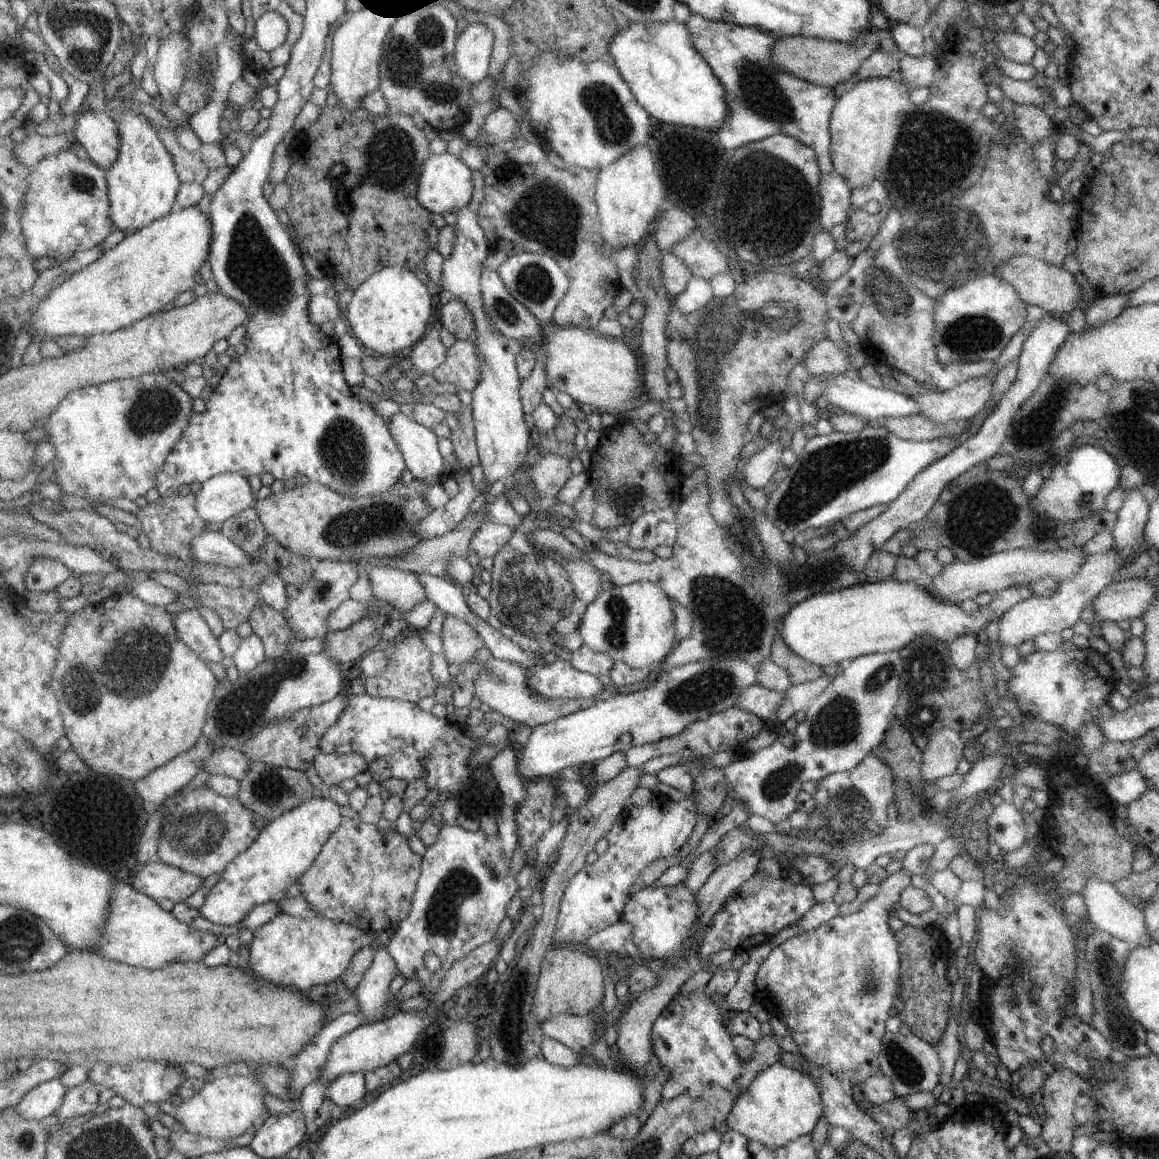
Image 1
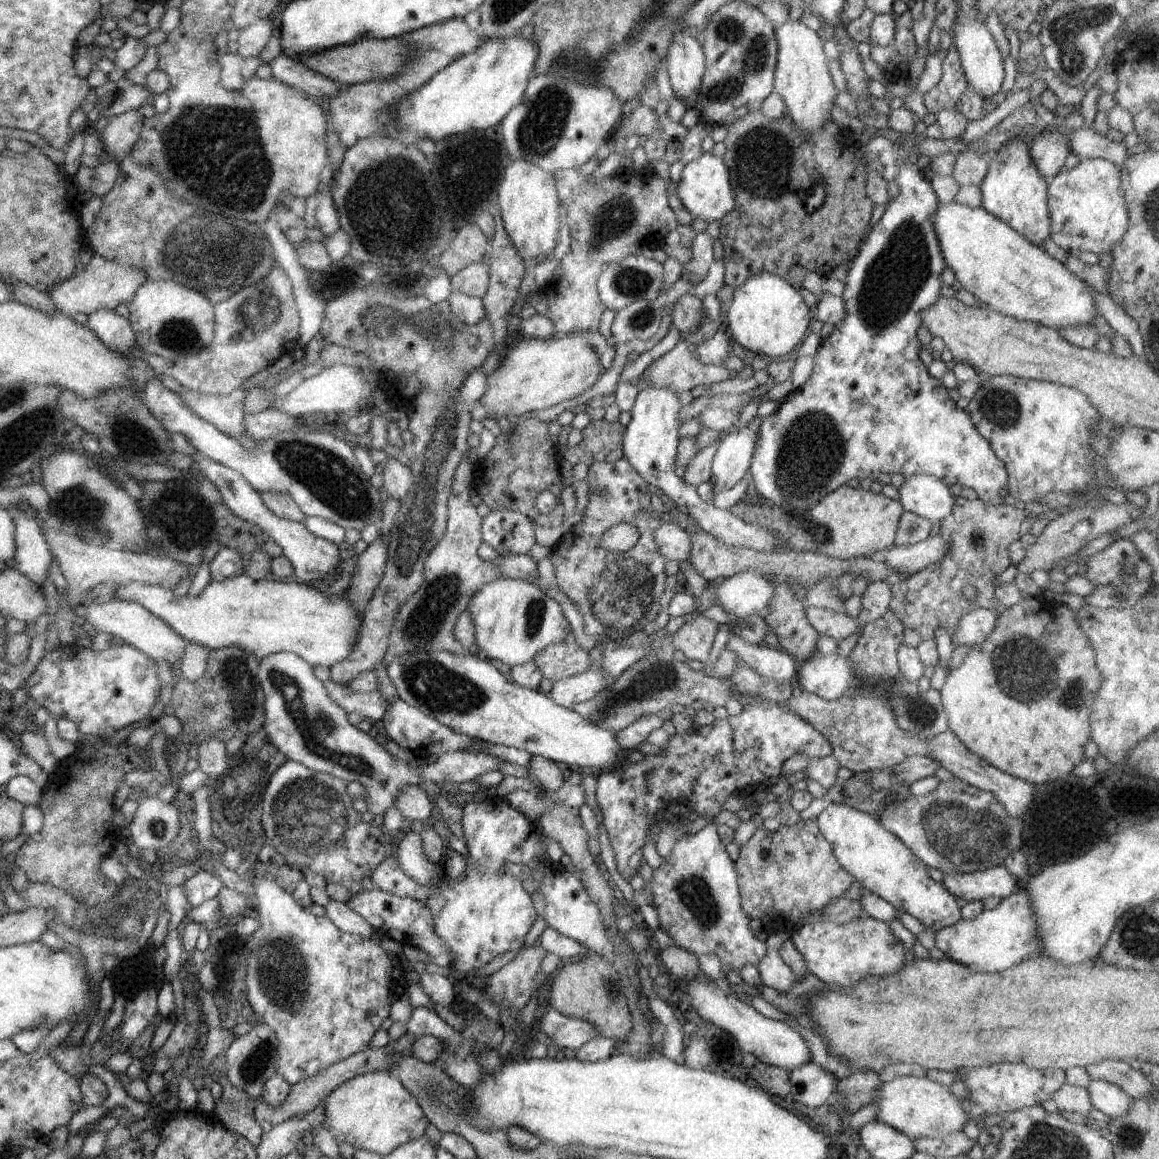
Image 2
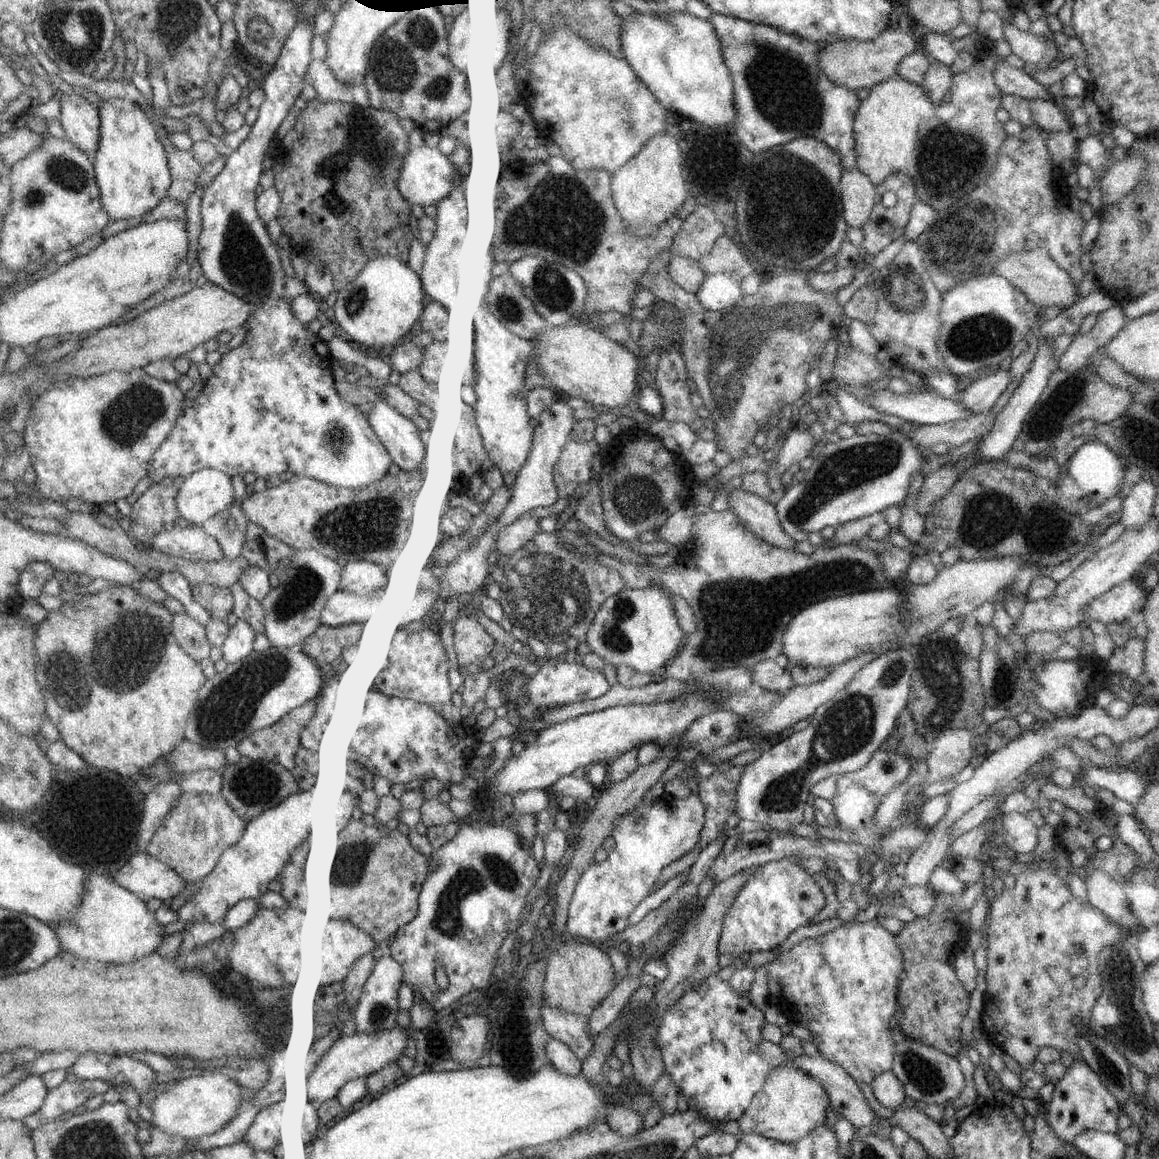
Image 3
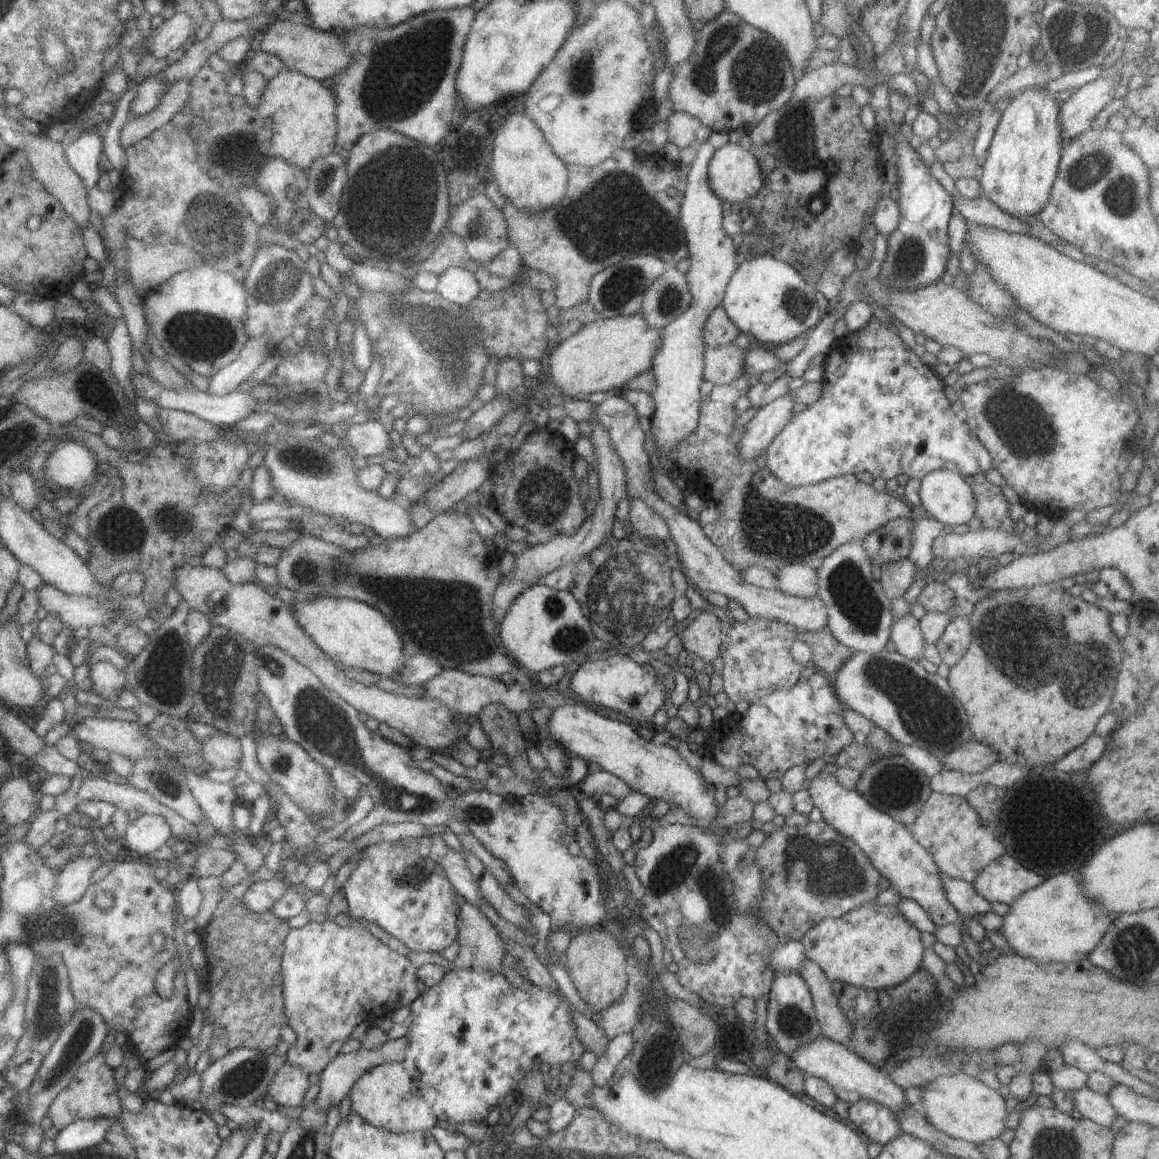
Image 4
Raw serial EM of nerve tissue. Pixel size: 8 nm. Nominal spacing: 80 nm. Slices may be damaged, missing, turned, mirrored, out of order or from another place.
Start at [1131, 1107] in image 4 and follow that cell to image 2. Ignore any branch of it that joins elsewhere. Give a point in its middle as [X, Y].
[1105, 1097]

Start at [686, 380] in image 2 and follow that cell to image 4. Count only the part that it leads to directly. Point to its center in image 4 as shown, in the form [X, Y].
[723, 364]

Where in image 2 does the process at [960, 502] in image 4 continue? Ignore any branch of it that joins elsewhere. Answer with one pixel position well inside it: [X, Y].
[921, 495]

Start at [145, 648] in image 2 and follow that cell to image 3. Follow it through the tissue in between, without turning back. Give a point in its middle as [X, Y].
[1111, 565]

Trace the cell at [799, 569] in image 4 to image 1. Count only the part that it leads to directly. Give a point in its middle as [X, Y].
[403, 590]

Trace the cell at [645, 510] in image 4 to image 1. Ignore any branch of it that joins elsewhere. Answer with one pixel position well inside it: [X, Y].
[489, 538]

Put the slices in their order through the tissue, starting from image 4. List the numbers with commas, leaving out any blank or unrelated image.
4, 3, 1, 2

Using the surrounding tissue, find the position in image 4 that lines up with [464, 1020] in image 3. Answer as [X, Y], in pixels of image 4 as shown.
[702, 1018]

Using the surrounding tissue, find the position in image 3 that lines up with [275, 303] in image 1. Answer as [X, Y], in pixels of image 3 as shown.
[265, 301]

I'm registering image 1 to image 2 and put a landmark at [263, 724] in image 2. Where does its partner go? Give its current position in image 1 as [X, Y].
[895, 724]

